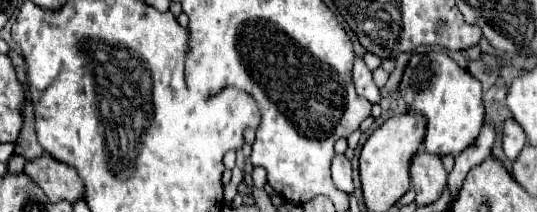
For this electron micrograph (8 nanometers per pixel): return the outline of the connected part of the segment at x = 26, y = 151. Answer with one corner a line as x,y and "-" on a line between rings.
26,99
24,107
22,107
22,131
16,141
16,153
24,155
26,159
36,159
40,155
40,151
44,151
44,149
36,139
34,109
32,109
32,103

